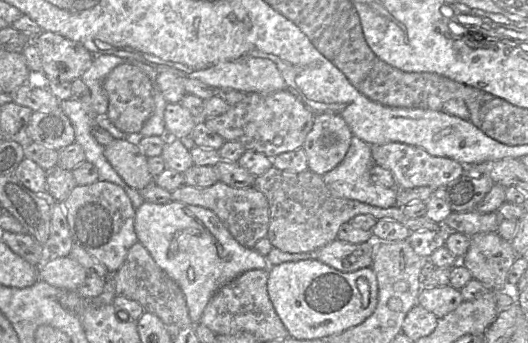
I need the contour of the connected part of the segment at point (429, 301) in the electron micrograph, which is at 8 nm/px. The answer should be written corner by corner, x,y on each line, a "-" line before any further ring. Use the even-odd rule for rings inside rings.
446,285
422,287
417,304
440,319
455,310
463,301
460,290
451,285

